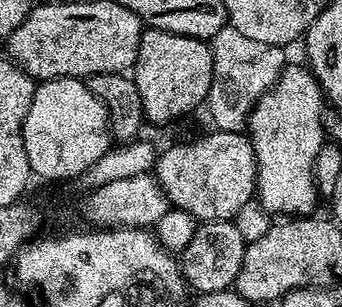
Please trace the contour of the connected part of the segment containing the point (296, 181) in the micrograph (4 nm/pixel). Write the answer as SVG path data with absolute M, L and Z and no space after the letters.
M289 63L271 91L265 93L248 117L246 135L252 141L256 159L256 194L265 211L276 218L299 218L315 213L318 193L315 184L315 158L326 143L324 114L326 97L311 68Z

